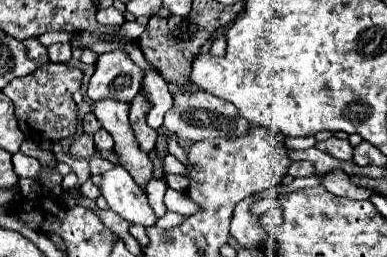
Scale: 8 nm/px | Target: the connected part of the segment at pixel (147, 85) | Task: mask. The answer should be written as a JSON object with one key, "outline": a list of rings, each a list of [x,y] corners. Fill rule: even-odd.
{"outline":[[[100,41],[100,43],[90,45],[88,49],[90,49],[90,51],[96,51],[96,53],[104,53],[104,51],[112,51],[114,47],[128,51],[130,57],[132,57],[136,63],[140,63],[140,67],[146,71],[142,91],[148,93],[148,99],[150,99],[150,103],[152,103],[152,109],[150,109],[148,117],[146,117],[146,121],[148,121],[148,125],[150,125],[152,129],[160,129],[166,111],[172,107],[172,95],[170,95],[170,91],[168,91],[168,83],[164,81],[164,77],[162,77],[158,71],[154,71],[154,69],[150,67],[150,63],[144,59],[142,51],[140,51],[136,45],[122,45],[122,43]]]}

